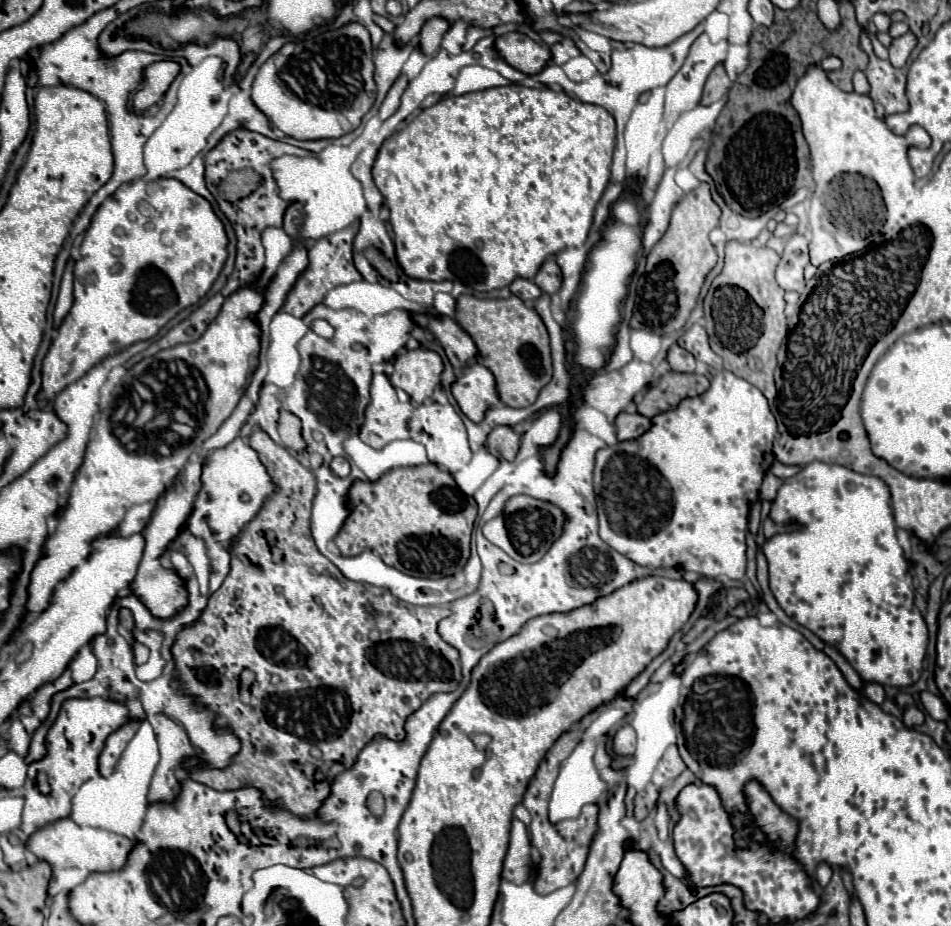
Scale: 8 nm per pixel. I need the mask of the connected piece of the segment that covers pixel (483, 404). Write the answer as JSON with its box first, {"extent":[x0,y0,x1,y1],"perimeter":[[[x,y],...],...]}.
{"extent":[451,362,499,422],"perimeter":[[[471,362],[457,374],[455,382],[451,384],[451,392],[461,412],[473,422],[481,422],[485,410],[499,402],[495,378],[479,362]]]}

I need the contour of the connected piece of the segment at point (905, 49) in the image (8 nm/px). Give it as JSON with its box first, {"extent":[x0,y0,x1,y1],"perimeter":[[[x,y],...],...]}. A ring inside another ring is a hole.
{"extent":[889,32,917,68],"perimeter":[[[911,32],[903,34],[901,38],[895,38],[891,42],[891,46],[889,46],[889,60],[891,60],[891,64],[895,68],[903,68],[907,58],[909,58],[909,54],[911,54],[911,50],[915,48],[915,44],[917,44],[917,40],[915,40],[915,36]]]}

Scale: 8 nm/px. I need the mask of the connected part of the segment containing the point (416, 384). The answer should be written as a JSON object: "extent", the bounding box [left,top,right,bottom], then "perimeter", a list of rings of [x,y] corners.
{"extent":[389,348,443,404],"perimeter":[[[417,348],[395,358],[395,370],[389,376],[393,388],[405,390],[413,402],[421,404],[433,394],[443,372],[443,362],[437,352]]]}

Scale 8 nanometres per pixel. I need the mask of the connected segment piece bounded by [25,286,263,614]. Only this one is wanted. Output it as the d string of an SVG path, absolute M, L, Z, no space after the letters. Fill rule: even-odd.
M255 286L241 288L223 304L219 316L209 324L205 334L191 344L181 344L169 350L159 350L155 356L143 358L127 372L127 380L121 380L113 390L111 398L101 410L99 422L95 426L95 436L87 442L83 464L79 466L75 480L69 488L69 504L63 510L57 530L47 538L43 546L43 556L37 560L37 566L31 572L29 580L29 598L25 604L25 612L39 614L45 610L45 602L49 602L49 594L53 594L53 586L89 558L89 546L97 538L111 534L115 530L115 520L125 508L129 510L135 504L155 500L161 492L165 492L173 478L183 470L185 462L193 452L197 452L203 442L217 432L225 418L235 410L241 394L245 392L255 368L259 354L259 324L255 322L255 314L263 306L263 292L257 292ZM141 408L155 408L155 412L147 412L147 420L137 420Z

